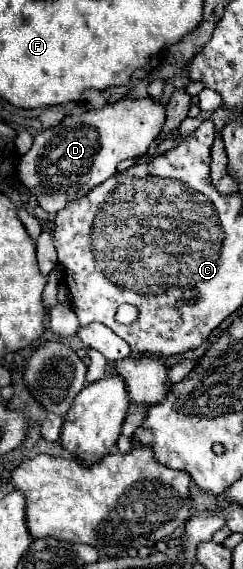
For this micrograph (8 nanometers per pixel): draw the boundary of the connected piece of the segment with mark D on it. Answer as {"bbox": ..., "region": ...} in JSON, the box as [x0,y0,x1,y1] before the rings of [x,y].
{"bbox":[19,97,165,215],"region":[[[149,97],[121,99],[97,111],[69,115],[57,127],[35,135],[33,147],[21,157],[19,179],[37,197],[41,209],[57,215],[69,201],[107,181],[121,161],[143,157],[157,139],[163,121],[165,105]]]}

